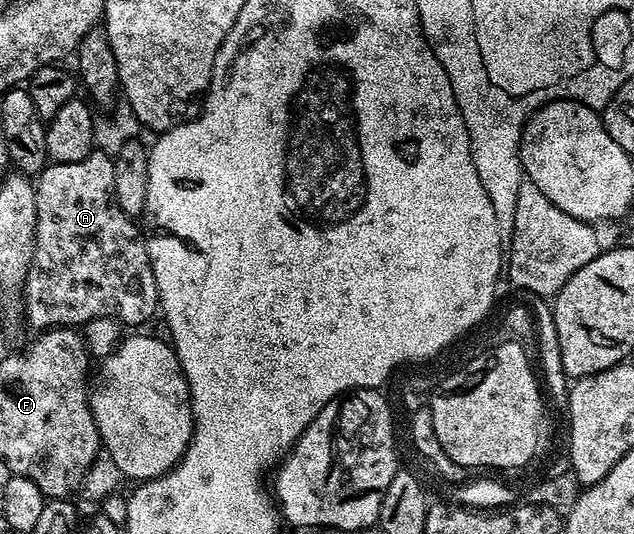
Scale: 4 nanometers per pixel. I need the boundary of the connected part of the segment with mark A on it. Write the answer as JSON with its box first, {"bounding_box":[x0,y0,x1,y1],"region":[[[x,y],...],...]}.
{"bounding_box":[22,148,160,332],"region":[[[99,148],[93,149],[92,153],[86,155],[77,162],[52,162],[44,167],[35,179],[36,188],[36,211],[38,212],[38,224],[36,225],[36,247],[34,248],[34,260],[30,264],[30,272],[26,276],[22,287],[22,314],[32,326],[37,326],[37,331],[43,332],[49,328],[80,328],[88,321],[98,317],[115,318],[121,324],[127,322],[144,322],[152,313],[157,313],[160,304],[160,293],[154,280],[152,261],[148,255],[148,243],[145,235],[140,235],[136,224],[129,222],[126,212],[116,199],[114,192],[114,164],[113,157],[104,154]]]}

